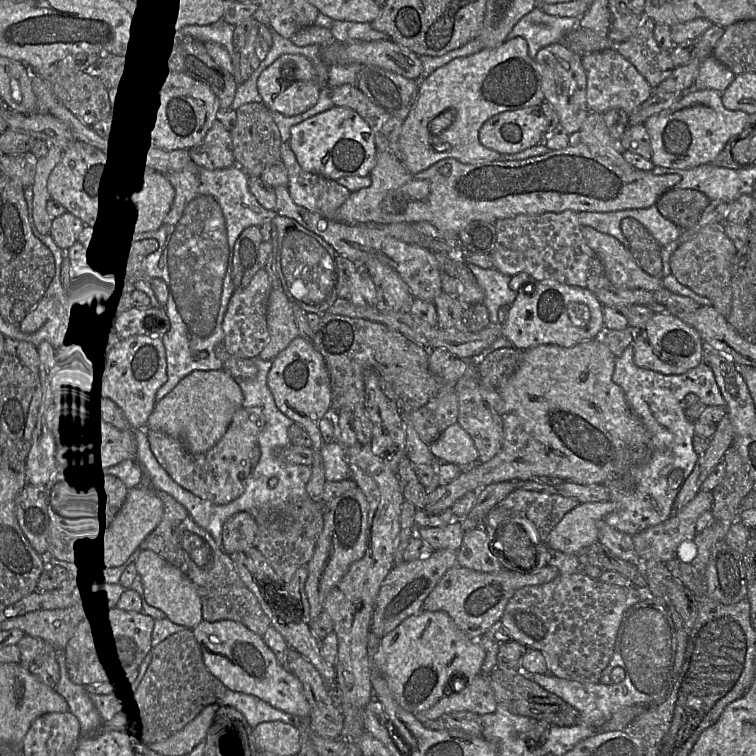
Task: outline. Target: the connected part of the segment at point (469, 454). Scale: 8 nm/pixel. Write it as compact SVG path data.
M456 422L430 446L435 459L442 463L470 467L478 462L478 452L469 434Z

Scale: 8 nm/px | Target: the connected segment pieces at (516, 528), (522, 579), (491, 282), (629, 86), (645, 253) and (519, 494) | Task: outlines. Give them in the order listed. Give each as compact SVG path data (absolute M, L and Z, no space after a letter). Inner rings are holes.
M519 524L500 525L496 531L496 548L522 568L535 563L536 548Z
M548 565L528 574L521 574L510 570L485 573L454 566L442 576L425 599L423 610L447 613L455 625L467 637L478 639L485 634L495 622L501 620L508 601L518 589L525 586L551 582L558 575L558 571Z
M468 265L468 268L484 292L483 304L488 309L490 323L498 324L499 308L510 306L517 296L517 292L509 287L511 276L494 268L484 269L476 265Z
M615 47L583 54L582 64L587 76L587 104L590 111L605 113L618 108L630 115L647 101L654 91L635 66Z
M633 218L623 219L620 227L628 241L628 249L638 265L647 274L662 278L661 246L651 233Z
M515 489L497 507L524 515L535 525L541 542L546 543L557 523L578 504L574 497Z

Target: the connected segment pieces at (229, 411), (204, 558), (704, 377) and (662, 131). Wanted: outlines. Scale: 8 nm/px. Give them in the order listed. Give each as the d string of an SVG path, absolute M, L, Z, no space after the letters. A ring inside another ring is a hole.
M224 370L193 371L156 402L145 430L161 431L177 438L193 454L210 450L225 434L237 410L243 407L240 386Z
M160 490L153 491L163 503L163 516L158 526L142 541L140 548L156 552L192 581L202 601L203 620L236 621L263 638L272 626L271 620L262 610L256 596L242 581L231 556L193 521L189 512L172 496Z
M632 345L616 357L612 381L622 388L630 409L650 434L648 458L602 483L609 490L609 500L618 505L616 510L605 516L604 523L633 536L670 517L675 498L699 458L692 445L694 423L685 416L681 405L683 398L693 393L703 406L723 407L725 400L712 369L703 361L683 374L666 375L638 367L634 363Z
M692 88L670 107L645 121L652 149L650 160L655 166L673 169L710 164L732 136L749 131L753 126L754 122L748 113L724 107L720 91ZM747 124L751 124L748 129Z

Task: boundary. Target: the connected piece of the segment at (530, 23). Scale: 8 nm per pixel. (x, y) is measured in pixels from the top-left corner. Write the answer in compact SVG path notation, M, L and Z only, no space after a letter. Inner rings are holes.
M536 7L514 26L507 39L524 38L529 56L535 59L542 48L553 43L564 43L567 32L579 26L580 20L581 17L549 15Z

